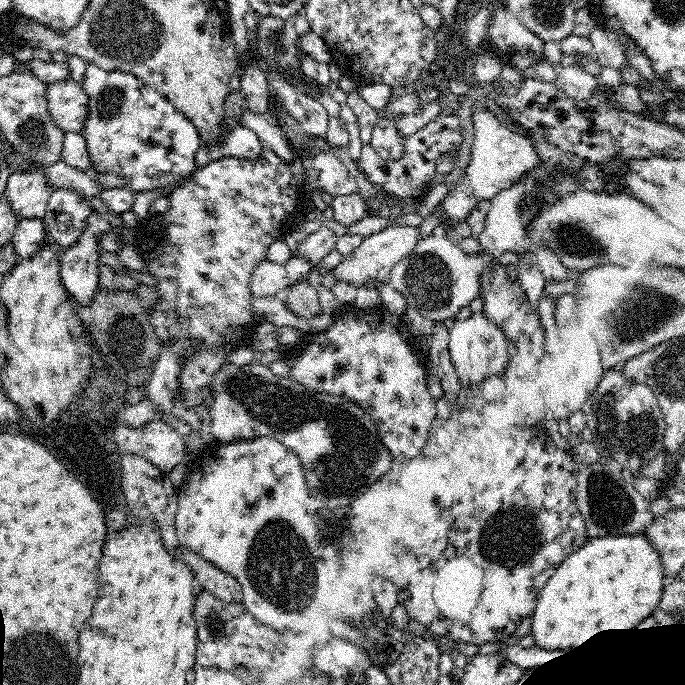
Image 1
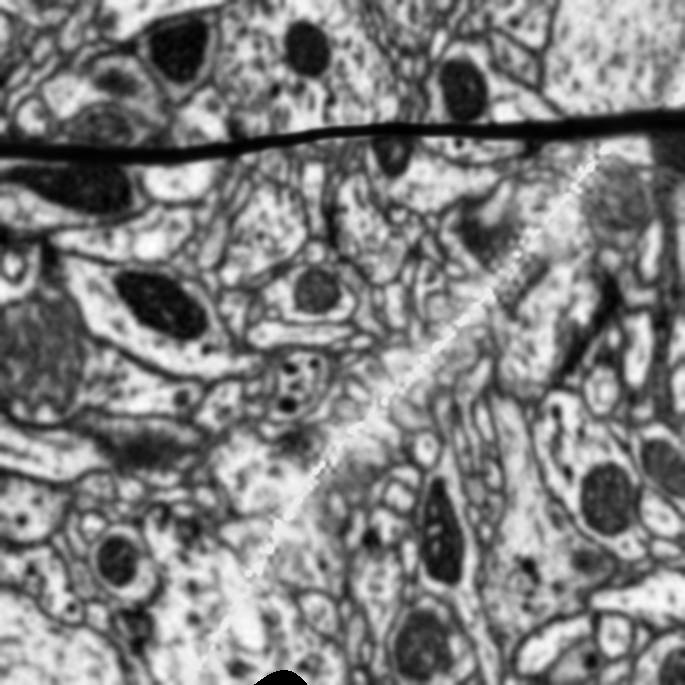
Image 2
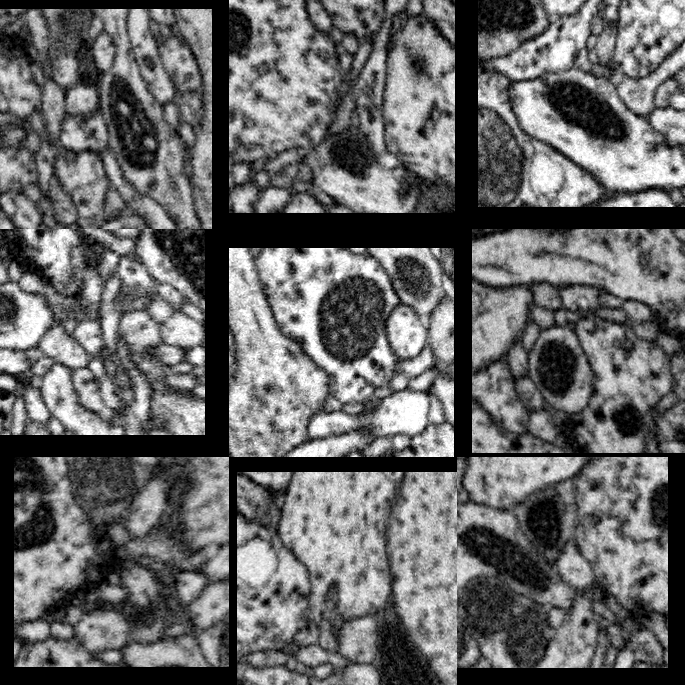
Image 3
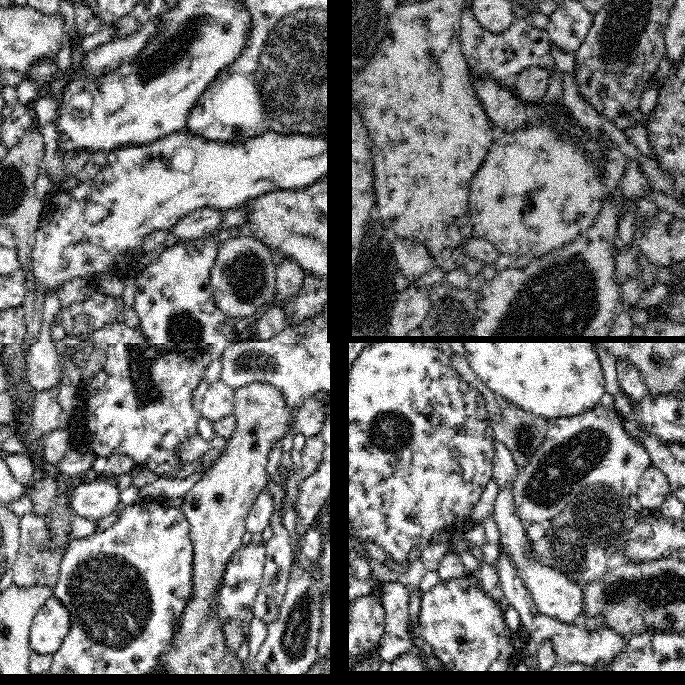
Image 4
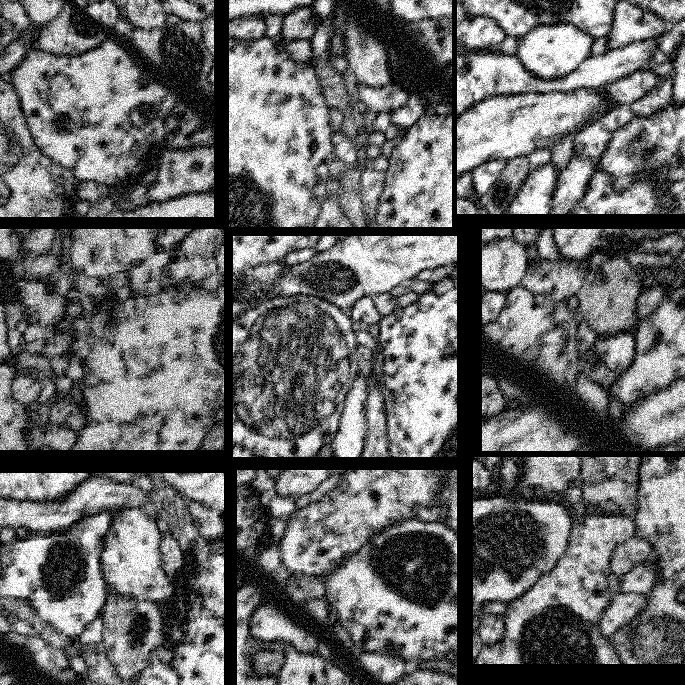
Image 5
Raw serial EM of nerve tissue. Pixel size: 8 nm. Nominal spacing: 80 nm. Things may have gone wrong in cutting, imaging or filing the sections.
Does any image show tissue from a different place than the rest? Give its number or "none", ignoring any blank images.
5

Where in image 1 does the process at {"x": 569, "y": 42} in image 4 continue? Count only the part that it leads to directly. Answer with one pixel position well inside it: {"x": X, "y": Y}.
{"x": 342, "y": 658}

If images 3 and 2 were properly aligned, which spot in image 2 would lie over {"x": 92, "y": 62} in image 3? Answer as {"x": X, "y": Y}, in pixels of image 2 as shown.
{"x": 416, "y": 451}

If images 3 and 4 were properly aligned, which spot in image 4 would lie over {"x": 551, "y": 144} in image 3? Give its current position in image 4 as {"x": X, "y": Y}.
{"x": 226, "y": 71}

